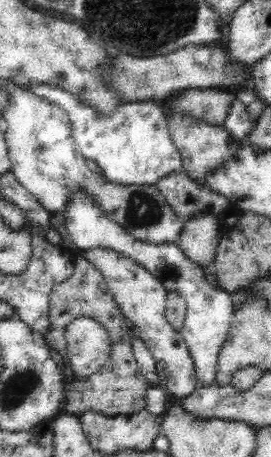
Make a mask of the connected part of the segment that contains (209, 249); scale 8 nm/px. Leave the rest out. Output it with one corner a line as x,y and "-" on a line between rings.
197,215
193,220
184,223
184,228
176,244
193,264
211,269
216,260
221,232
218,218

